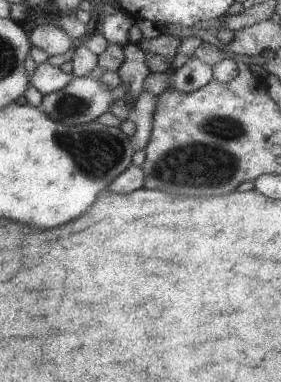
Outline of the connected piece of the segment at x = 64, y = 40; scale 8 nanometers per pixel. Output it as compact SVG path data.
M51 23L35 27L28 35L31 46L44 50L48 56L60 56L76 48L78 44L64 30L56 28Z

